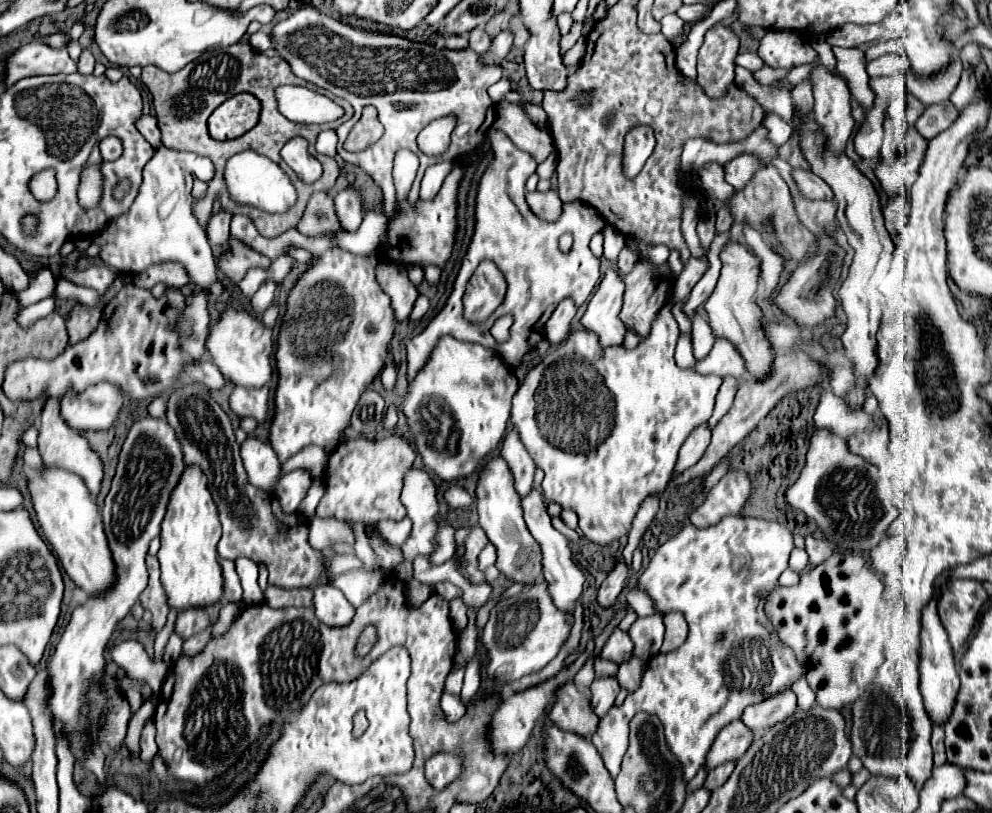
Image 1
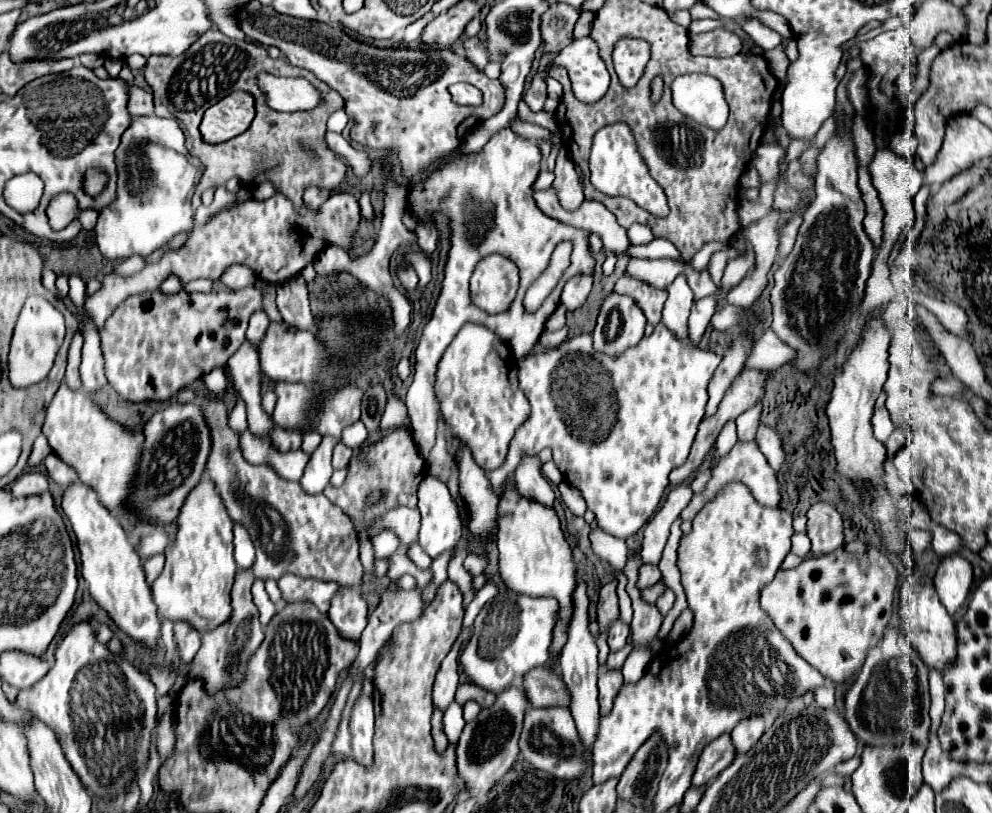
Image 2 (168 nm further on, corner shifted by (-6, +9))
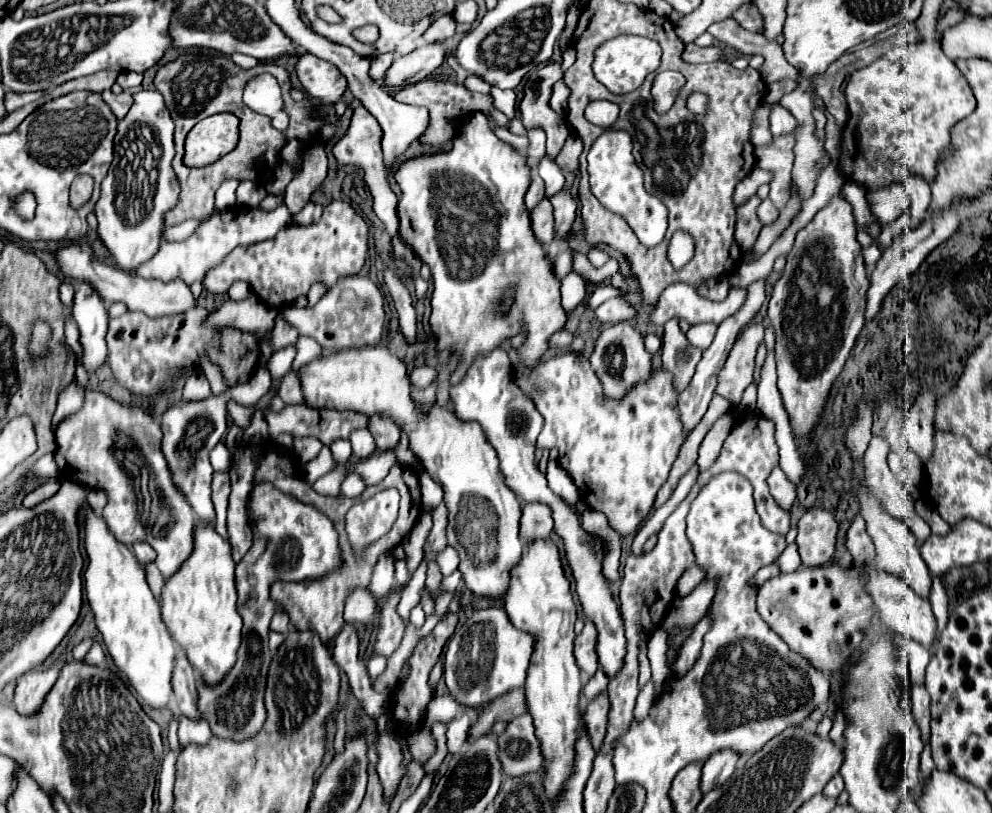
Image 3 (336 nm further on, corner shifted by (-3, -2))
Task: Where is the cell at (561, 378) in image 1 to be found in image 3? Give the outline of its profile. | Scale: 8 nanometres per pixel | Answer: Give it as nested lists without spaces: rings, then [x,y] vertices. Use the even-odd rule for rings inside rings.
[[[569,351],[541,361],[535,367],[525,367],[517,363],[515,381],[545,419],[543,431],[537,437],[537,453],[555,447],[559,451],[557,463],[571,475],[581,499],[593,511],[605,513],[609,525],[619,535],[625,537],[635,533],[653,511],[655,495],[667,481],[671,465],[677,459],[685,437],[689,435],[685,433],[685,427],[681,425],[681,415],[677,413],[679,393],[673,385],[671,373],[663,367],[653,369],[653,377],[649,377],[649,381],[633,387],[625,397],[621,397],[621,401],[613,401],[611,397],[605,397],[605,393],[601,393],[601,381],[597,381],[589,361],[583,355],[575,355],[573,351]]]

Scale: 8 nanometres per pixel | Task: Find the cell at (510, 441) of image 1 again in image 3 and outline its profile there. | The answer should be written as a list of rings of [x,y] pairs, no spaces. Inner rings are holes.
[[[525,503],[521,515],[521,543],[529,545],[535,539],[549,539],[553,531],[551,509],[543,503]]]

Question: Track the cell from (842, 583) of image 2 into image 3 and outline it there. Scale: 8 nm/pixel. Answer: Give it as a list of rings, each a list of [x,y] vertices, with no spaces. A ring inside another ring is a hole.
[[[801,567],[795,573],[781,573],[759,587],[757,613],[761,619],[815,669],[835,673],[853,657],[857,647],[871,637],[877,607],[865,593],[865,569],[861,567]]]

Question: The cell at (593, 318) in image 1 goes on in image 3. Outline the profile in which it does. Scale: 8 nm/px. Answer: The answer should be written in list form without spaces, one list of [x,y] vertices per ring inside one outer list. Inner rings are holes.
[[[615,323],[601,331],[591,353],[591,367],[603,383],[603,391],[609,397],[623,397],[633,385],[645,381],[651,375],[651,353],[643,345],[643,335],[631,323]]]

